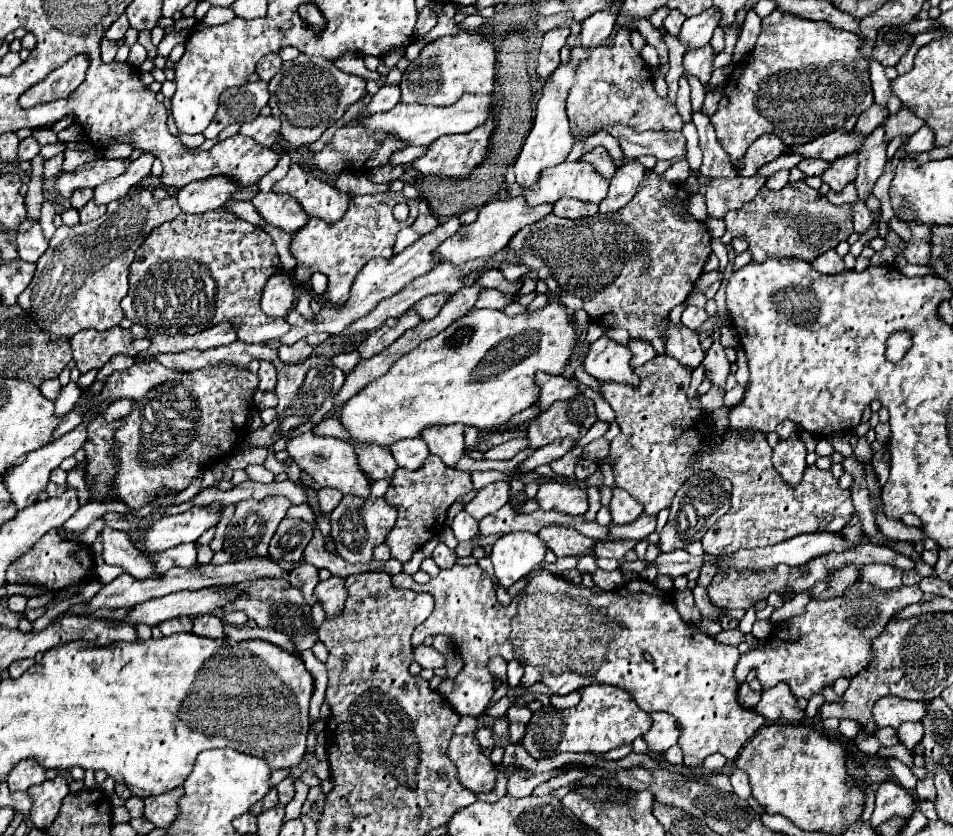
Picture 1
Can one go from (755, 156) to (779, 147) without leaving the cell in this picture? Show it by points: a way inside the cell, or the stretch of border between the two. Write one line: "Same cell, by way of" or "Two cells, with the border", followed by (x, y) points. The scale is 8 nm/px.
Same cell, by way of (758, 153)

